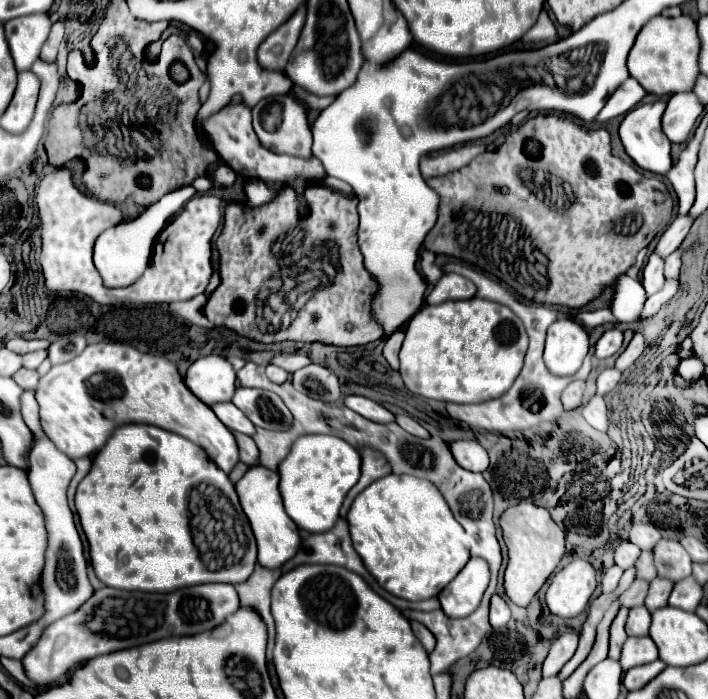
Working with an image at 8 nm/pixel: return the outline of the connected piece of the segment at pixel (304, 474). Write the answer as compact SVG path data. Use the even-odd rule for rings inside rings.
M318 434L300 436L292 446L292 452L280 462L278 474L280 474L280 494L284 500L286 514L296 522L298 528L306 532L326 532L338 520L344 496L360 478L360 454L348 442L338 440L336 436L318 436Z

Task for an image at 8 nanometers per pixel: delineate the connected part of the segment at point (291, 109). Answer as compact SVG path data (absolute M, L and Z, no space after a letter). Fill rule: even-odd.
M290 94L280 96L280 104L282 104L282 122L274 132L262 128L261 109L267 106L267 99L261 100L252 108L252 125L260 144L264 144L264 148L276 154L310 158L312 132L306 120L304 106L298 100L294 100Z

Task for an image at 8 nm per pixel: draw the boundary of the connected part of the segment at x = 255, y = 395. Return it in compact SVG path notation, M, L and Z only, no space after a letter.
M238 388L232 402L252 420L254 426L266 430L288 430L292 426L292 414L274 392L260 388Z

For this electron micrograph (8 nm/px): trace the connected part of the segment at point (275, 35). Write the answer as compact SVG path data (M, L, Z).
M300 6L294 16L284 22L278 30L274 30L268 40L264 40L258 48L258 64L264 70L274 70L274 72L284 72L286 62L298 42L300 30L304 26L306 18L306 6Z

